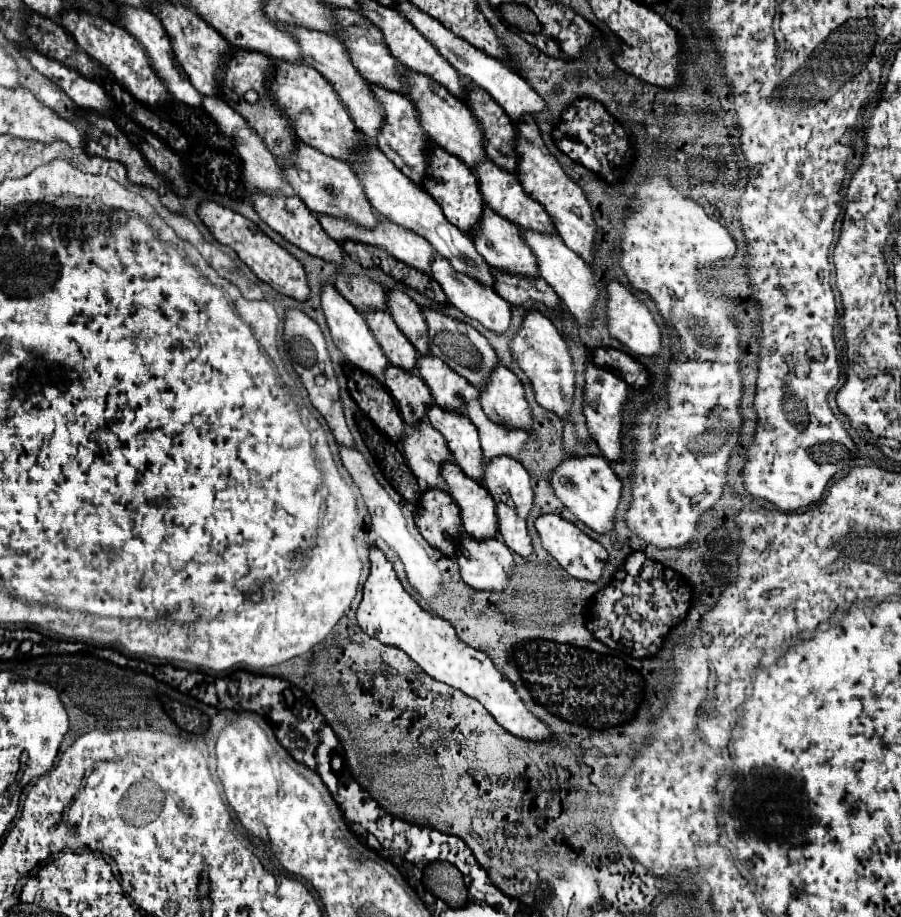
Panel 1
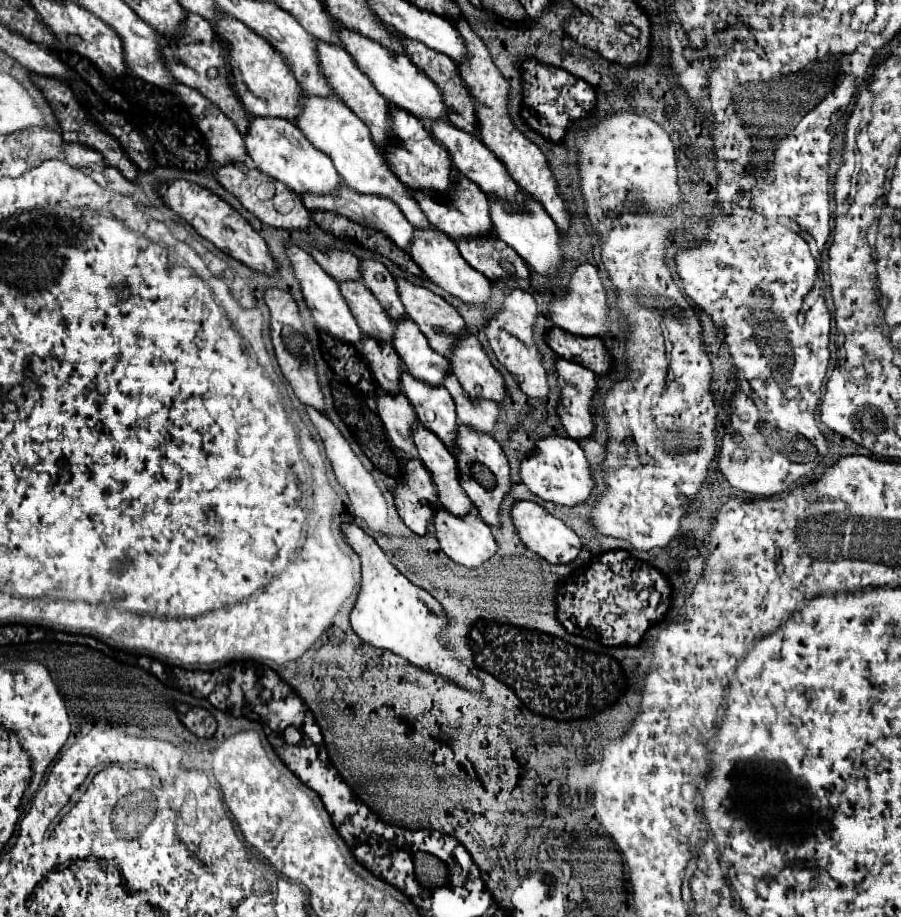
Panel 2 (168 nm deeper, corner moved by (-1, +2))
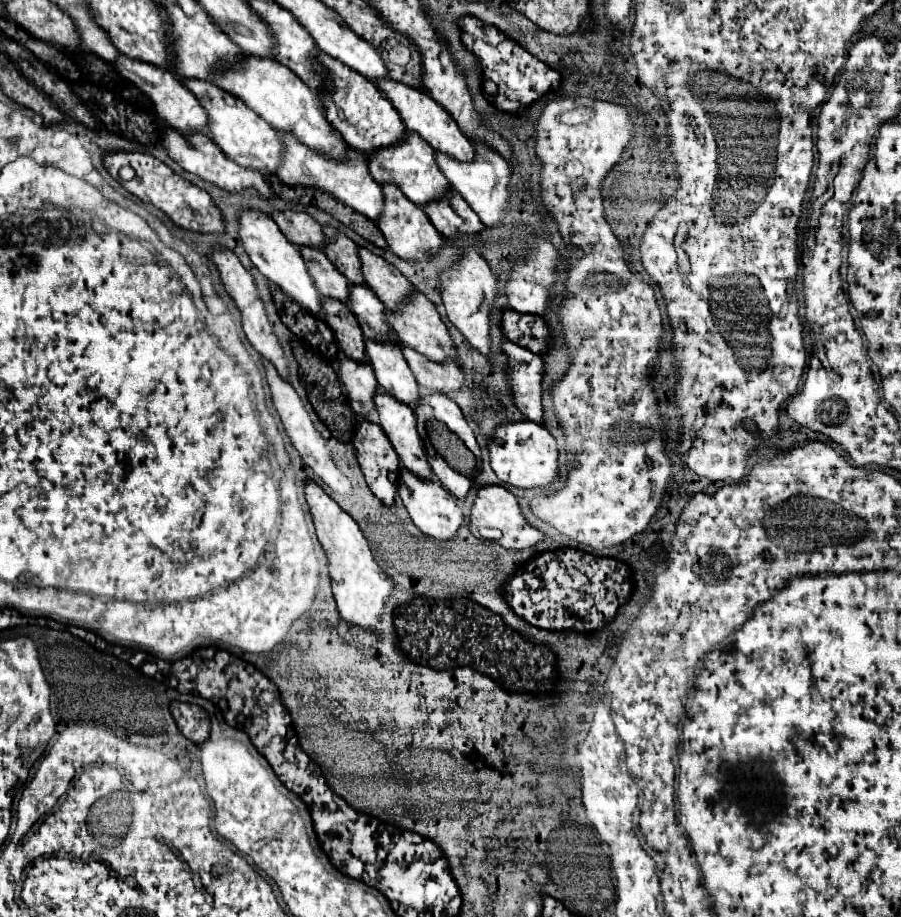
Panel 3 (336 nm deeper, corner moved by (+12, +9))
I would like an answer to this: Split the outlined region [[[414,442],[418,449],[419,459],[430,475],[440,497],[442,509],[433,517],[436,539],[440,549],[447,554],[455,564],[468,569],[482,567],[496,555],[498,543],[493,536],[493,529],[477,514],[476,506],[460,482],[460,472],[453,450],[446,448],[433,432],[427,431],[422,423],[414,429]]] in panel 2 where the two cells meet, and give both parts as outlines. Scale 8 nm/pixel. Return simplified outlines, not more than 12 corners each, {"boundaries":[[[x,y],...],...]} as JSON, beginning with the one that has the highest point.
{"boundaries":[[[422,423],[414,429],[420,461],[433,476],[441,507],[477,514],[461,486],[453,450]],[[478,514],[433,517],[440,549],[455,564],[482,567],[496,555]]]}

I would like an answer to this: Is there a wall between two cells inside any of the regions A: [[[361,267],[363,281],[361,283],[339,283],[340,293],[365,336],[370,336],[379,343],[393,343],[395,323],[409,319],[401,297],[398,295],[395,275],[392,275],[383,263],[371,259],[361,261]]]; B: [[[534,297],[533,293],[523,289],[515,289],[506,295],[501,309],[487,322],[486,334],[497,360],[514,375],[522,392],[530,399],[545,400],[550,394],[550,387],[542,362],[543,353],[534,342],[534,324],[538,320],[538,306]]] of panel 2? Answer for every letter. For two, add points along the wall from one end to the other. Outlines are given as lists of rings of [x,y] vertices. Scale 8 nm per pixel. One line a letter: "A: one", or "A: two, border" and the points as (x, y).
A: two, border (363, 282), (379, 303), (394, 323)
B: one

